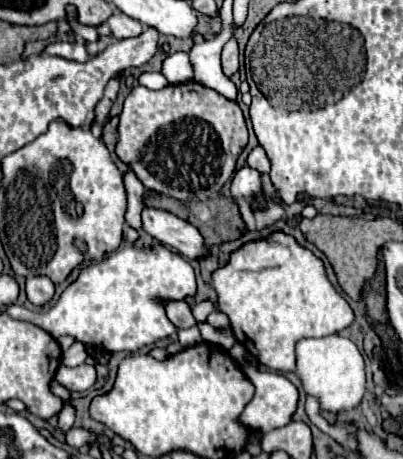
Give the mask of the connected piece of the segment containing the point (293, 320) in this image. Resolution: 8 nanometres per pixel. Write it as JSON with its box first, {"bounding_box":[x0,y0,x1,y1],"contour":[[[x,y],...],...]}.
{"bounding_box":[210,230,354,372],"contour":[[[280,230],[230,252],[228,262],[212,272],[210,284],[218,294],[218,308],[230,318],[236,340],[276,372],[296,372],[294,348],[300,338],[338,334],[354,322],[354,312],[330,284],[324,262]]]}

